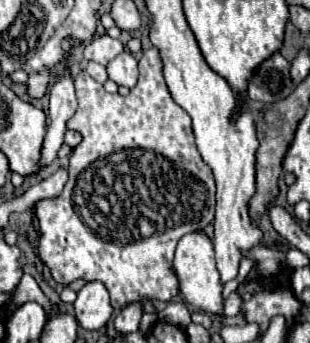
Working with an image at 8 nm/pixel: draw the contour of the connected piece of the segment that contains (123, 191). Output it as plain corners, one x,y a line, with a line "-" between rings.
155,48
143,52
139,60
139,82
131,88
129,96
109,94
87,72
77,74
75,90
79,108
67,122
67,128
77,130
83,142
71,152
69,180
63,192
35,206
41,230
39,258
51,270
53,280
63,286
77,278
103,282
115,310
143,300
169,302
179,294
179,280
171,270
177,242
193,230
205,230
215,216
213,172
197,152
191,118
171,98

